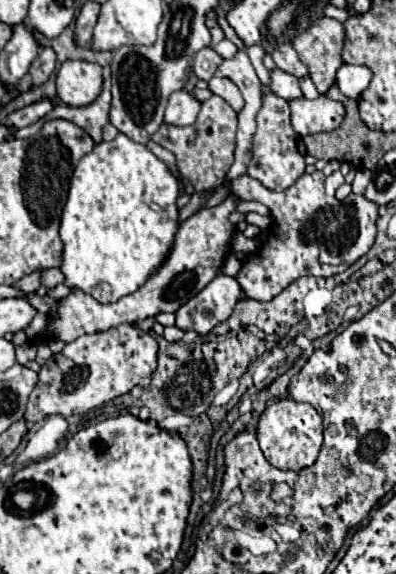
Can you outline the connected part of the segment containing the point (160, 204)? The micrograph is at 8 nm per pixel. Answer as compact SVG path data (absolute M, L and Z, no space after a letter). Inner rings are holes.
M119 133L113 141L95 145L95 149L75 167L67 203L61 215L59 235L65 245L61 271L65 273L65 285L83 289L83 293L89 293L99 303L115 303L121 297L137 291L159 271L173 247L173 239L179 229L177 197L177 177L145 145L131 141L123 133Z

